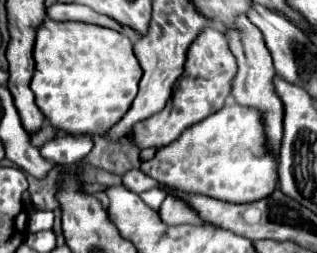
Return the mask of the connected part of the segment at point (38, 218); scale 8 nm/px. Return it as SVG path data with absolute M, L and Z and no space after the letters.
M35 212L29 216L29 232L37 232L37 230L53 230L53 222L55 216L53 212Z

